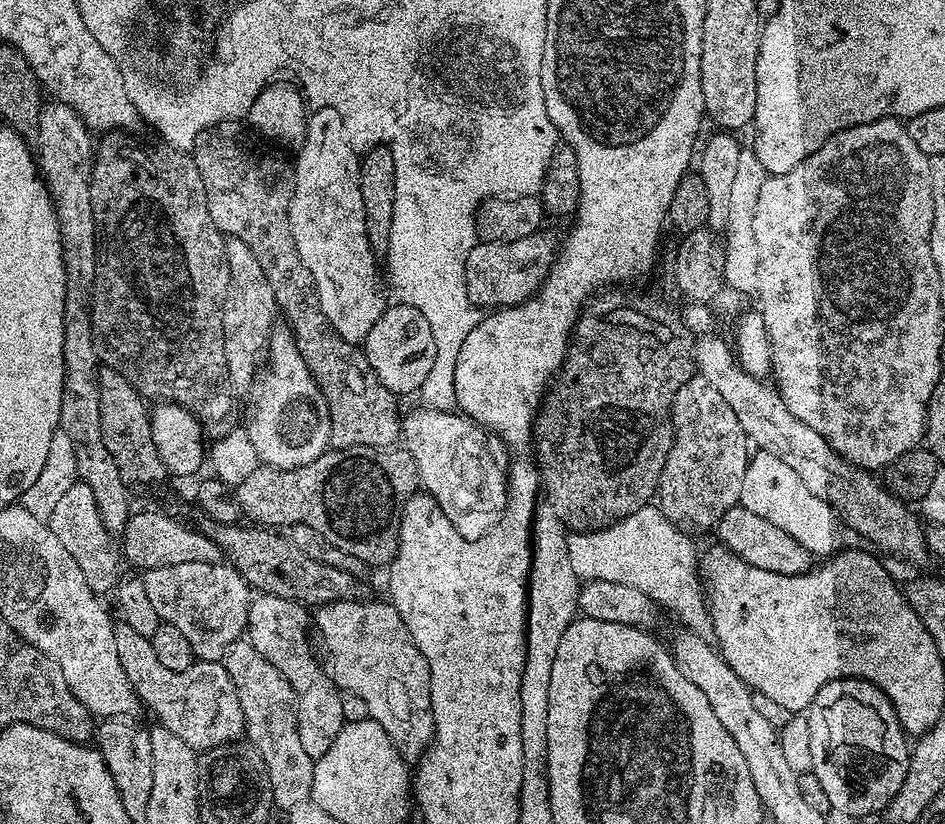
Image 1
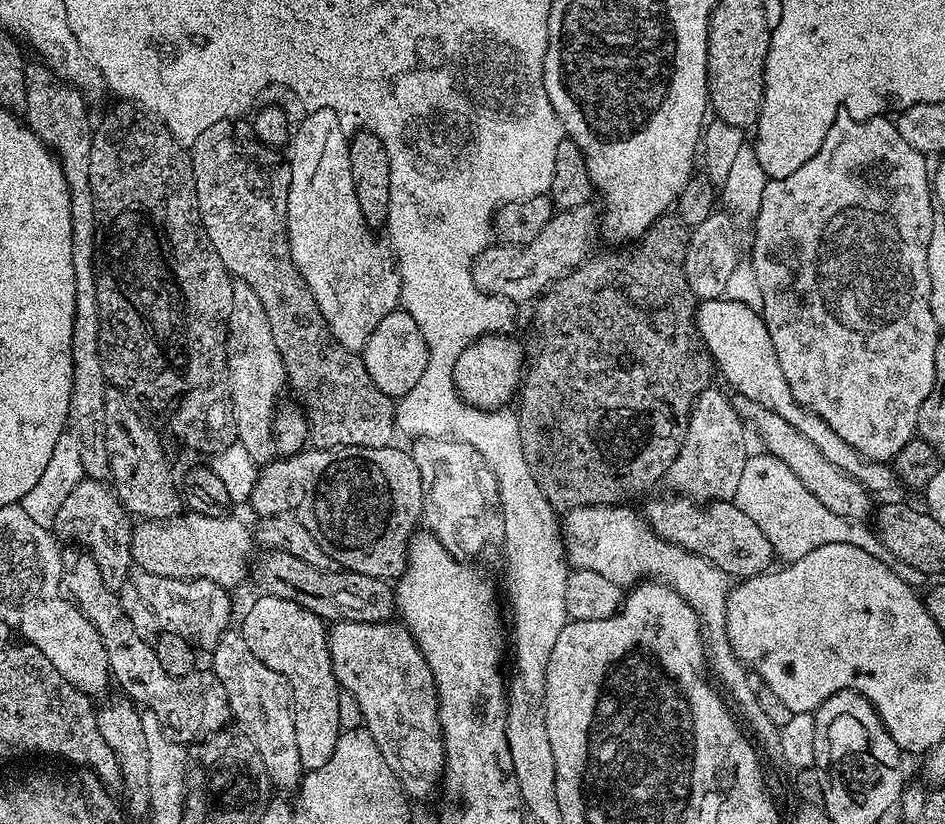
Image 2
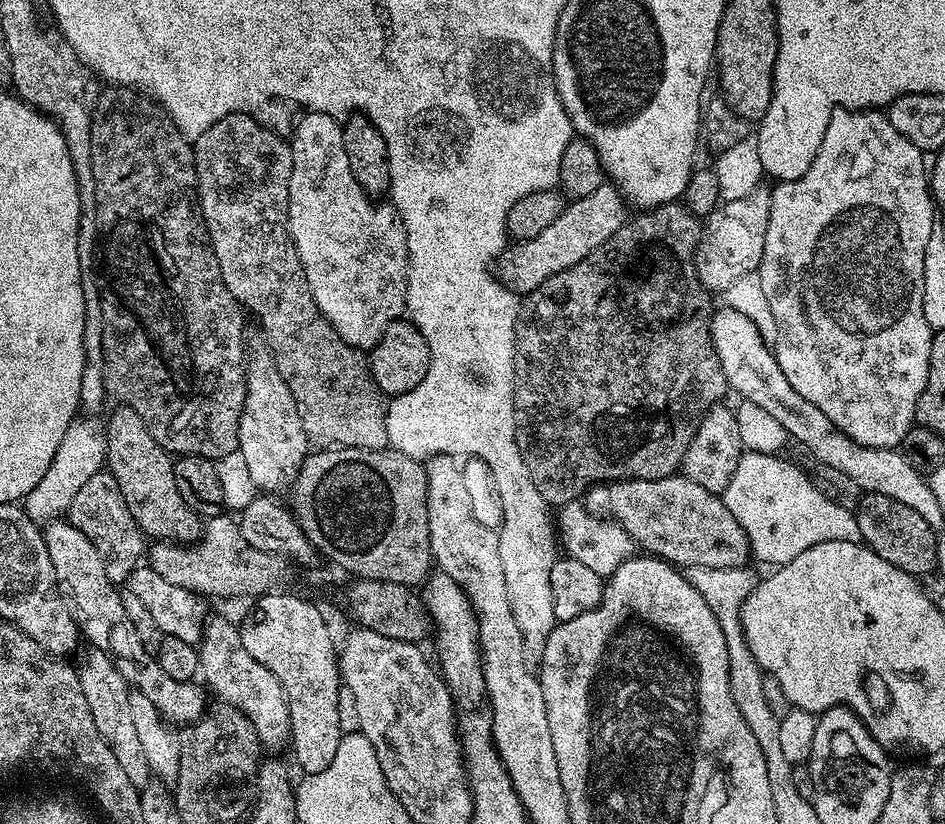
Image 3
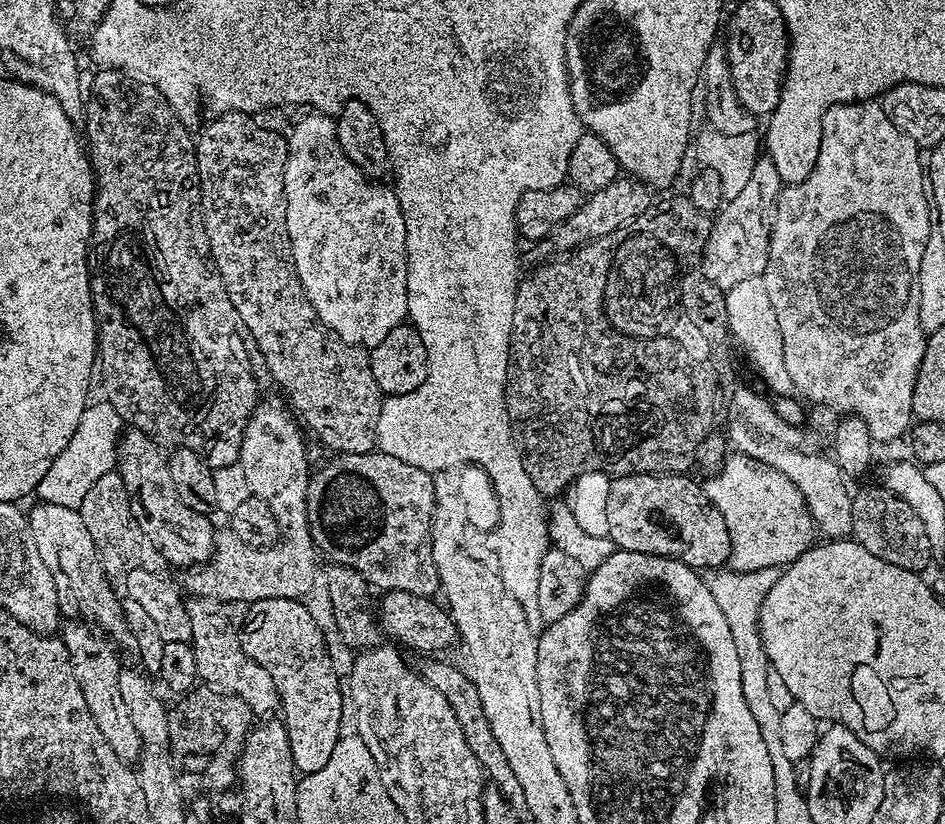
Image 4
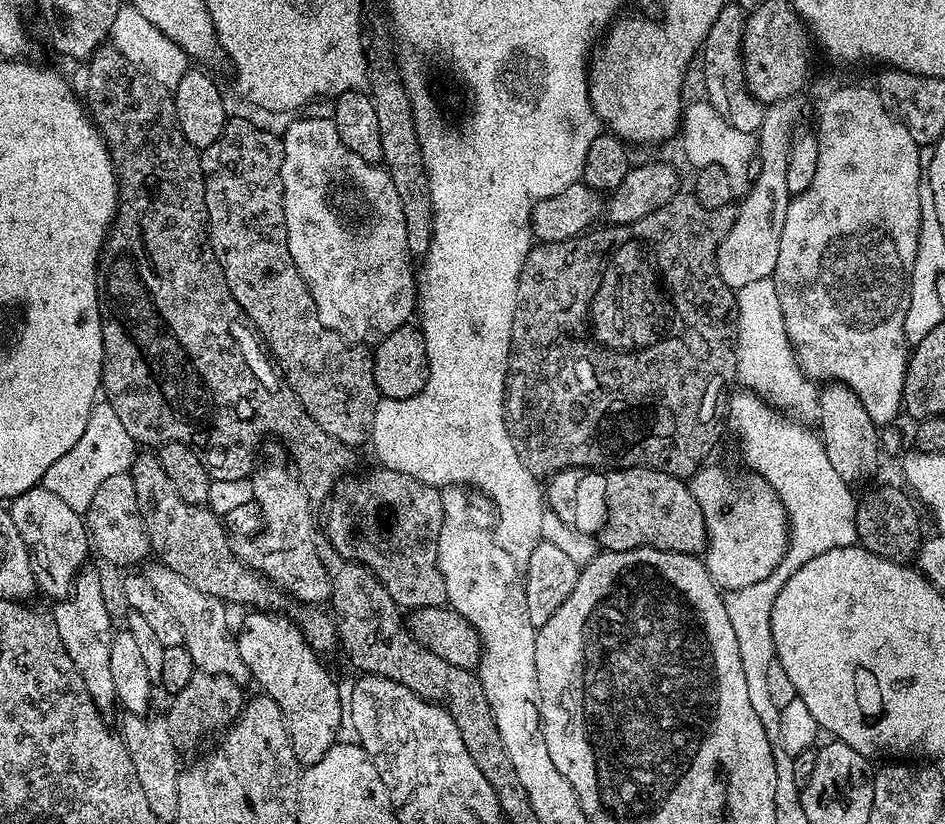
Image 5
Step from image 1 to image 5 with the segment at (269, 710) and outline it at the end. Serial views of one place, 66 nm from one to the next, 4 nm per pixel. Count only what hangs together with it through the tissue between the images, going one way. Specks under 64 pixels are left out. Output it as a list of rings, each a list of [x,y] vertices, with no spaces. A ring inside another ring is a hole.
[[[152,562],[147,565],[147,568],[146,583],[154,593],[155,599],[167,608],[178,622],[182,630],[184,649],[188,651],[190,658],[194,658],[196,671],[222,674],[237,680],[241,686],[247,685],[250,680],[248,667],[246,662],[242,662],[242,654],[238,654],[233,625],[232,628],[228,625],[229,609],[224,601],[210,594],[202,594],[198,586],[182,578],[182,574],[174,574],[174,570],[170,570],[165,564]]]

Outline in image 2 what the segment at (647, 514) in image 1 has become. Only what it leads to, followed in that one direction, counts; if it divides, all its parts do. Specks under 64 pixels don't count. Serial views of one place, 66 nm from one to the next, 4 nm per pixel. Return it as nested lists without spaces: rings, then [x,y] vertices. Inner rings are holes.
[[[582,504],[572,506],[563,513],[562,531],[564,533],[564,554],[573,569],[581,568],[582,570],[594,570],[594,574],[603,574],[605,578],[610,578],[610,582],[621,586],[635,586],[649,578],[658,580],[662,584],[668,585],[681,596],[687,604],[694,610],[694,614],[700,618],[700,626],[704,643],[708,649],[706,652],[707,659],[712,660],[712,668],[716,671],[717,676],[724,680],[729,690],[732,691],[732,698],[736,702],[735,707],[740,707],[739,715],[748,719],[747,727],[752,727],[751,735],[757,741],[761,740],[766,747],[775,749],[780,743],[780,729],[766,718],[762,711],[762,706],[758,706],[756,697],[757,685],[750,675],[749,669],[744,667],[744,663],[736,657],[734,650],[728,641],[726,634],[726,602],[730,591],[730,578],[722,571],[716,568],[706,558],[698,554],[688,552],[680,548],[677,544],[672,544],[669,540],[663,540],[644,519],[639,511],[631,512],[628,506],[605,506],[603,504]]]

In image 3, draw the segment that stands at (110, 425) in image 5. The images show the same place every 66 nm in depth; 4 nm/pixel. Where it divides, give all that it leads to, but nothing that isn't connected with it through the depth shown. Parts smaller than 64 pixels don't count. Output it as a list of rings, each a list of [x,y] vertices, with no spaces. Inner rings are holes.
[[[77,418],[62,434],[62,442],[58,445],[58,451],[54,454],[54,462],[50,462],[50,467],[46,474],[42,474],[42,479],[38,481],[38,486],[30,490],[30,494],[24,497],[22,507],[24,513],[37,524],[44,526],[49,522],[61,519],[67,513],[70,502],[74,502],[74,494],[82,490],[82,486],[94,474],[102,471],[106,464],[105,447],[106,428],[103,423],[96,420],[83,420]]]

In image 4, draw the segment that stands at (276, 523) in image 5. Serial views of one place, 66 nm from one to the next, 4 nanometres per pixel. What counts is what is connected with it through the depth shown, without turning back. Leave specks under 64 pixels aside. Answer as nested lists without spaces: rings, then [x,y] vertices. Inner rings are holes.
[[[276,398],[261,399],[248,418],[238,461],[248,479],[252,495],[262,498],[270,506],[271,513],[278,522],[280,537],[288,540],[288,544],[255,548],[242,542],[242,538],[238,538],[238,534],[230,530],[217,531],[216,548],[212,552],[212,557],[205,564],[196,564],[193,568],[185,568],[179,573],[181,580],[179,583],[185,593],[190,592],[188,594],[194,598],[201,596],[225,602],[245,600],[245,605],[251,606],[257,600],[266,598],[290,598],[303,601],[304,595],[315,586],[318,549],[312,542],[308,518],[308,490],[312,470],[311,467],[308,468],[306,446],[301,433],[303,434],[301,425],[297,422],[293,411],[282,400],[280,402]]]

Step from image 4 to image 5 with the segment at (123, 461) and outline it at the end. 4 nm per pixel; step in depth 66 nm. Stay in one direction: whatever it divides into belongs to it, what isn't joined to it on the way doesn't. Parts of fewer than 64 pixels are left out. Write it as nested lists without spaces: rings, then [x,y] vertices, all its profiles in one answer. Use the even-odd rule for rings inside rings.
[[[137,455],[132,461],[130,475],[134,482],[134,498],[138,502],[140,517],[146,526],[148,546],[159,563],[174,570],[174,574],[182,574],[182,578],[186,578],[194,586],[198,586],[198,590],[202,590],[202,594],[210,594],[214,598],[223,600],[225,605],[252,604],[248,606],[256,610],[283,609],[280,607],[283,606],[284,600],[286,601],[285,593],[281,592],[276,585],[271,584],[257,569],[249,568],[240,560],[239,555],[234,551],[234,544],[231,544],[233,541],[225,529],[223,519],[213,513],[208,506],[187,504],[182,498],[178,498],[178,490],[174,490],[170,478],[166,478],[166,470],[162,470],[159,455]]]

